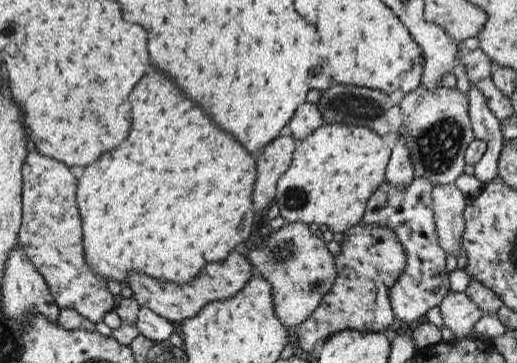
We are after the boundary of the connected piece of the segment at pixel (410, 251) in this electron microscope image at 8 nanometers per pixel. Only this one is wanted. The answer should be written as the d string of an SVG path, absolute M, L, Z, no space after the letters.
M419 176L411 178L403 190L393 188L383 180L367 200L361 218L361 222L365 224L379 223L393 229L397 240L405 249L405 268L401 276L395 278L395 284L387 292L393 314L403 326L423 318L423 314L433 306L438 306L449 292L448 272L445 270L446 254L437 244L435 236L431 189L433 184L429 184L425 178Z

